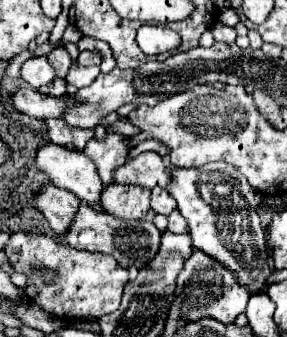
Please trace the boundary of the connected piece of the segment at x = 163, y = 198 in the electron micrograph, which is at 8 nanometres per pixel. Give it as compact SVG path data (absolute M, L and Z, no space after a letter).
M152 188L152 210L168 216L172 210L176 210L176 200L172 200L164 188Z

